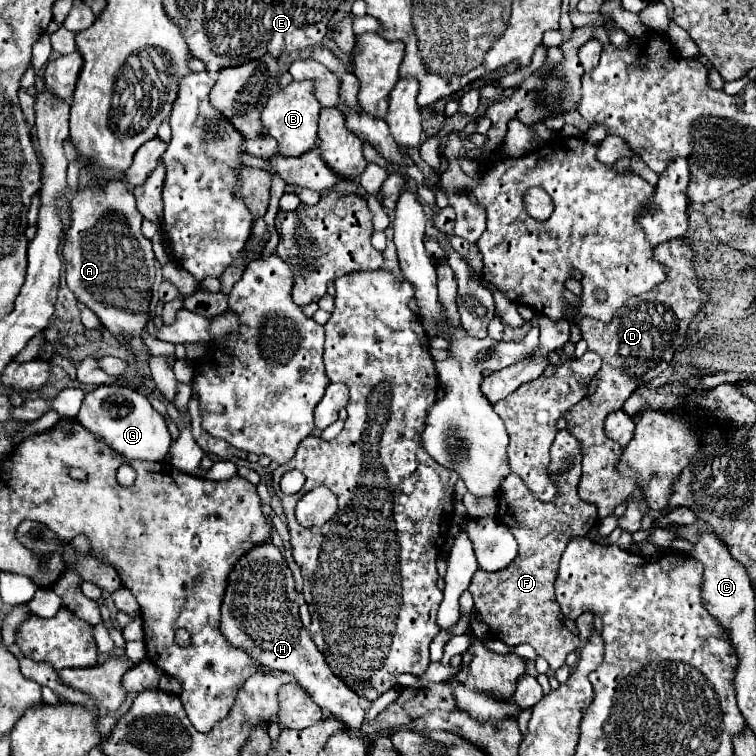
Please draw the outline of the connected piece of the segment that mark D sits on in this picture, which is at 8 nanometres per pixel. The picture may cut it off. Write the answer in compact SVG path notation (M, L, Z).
M673 238L657 246L657 258L667 262L667 282L649 290L647 294L635 296L623 304L623 310L615 314L611 324L595 322L591 318L579 318L579 328L589 350L603 358L599 382L589 398L583 398L567 414L567 428L575 432L583 452L583 474L579 480L579 496L593 502L599 508L599 516L613 514L615 506L625 502L639 486L635 478L619 472L623 446L605 434L605 416L623 406L635 388L647 384L651 378L661 374L669 364L677 348L683 346L687 328L695 314L709 302L709 290L703 288L703 280L695 272L695 248L687 238Z

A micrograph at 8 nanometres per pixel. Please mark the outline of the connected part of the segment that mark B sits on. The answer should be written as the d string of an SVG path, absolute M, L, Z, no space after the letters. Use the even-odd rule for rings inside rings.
M307 80L291 82L285 90L277 90L269 98L261 118L263 118L263 126L267 126L269 134L279 142L281 156L299 156L315 148L319 110L321 110L321 104L315 96L315 82L307 82Z

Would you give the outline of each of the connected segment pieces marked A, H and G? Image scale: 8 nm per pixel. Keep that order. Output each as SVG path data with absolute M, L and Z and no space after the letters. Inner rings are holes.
M113 180L99 188L77 192L71 200L71 208L73 208L71 228L65 232L65 244L63 244L67 286L75 294L77 302L93 310L101 320L101 324L107 330L111 330L119 342L127 342L129 348L141 356L139 362L143 362L145 344L141 342L141 332L149 320L149 302L151 302L157 258L153 254L151 242L141 234L143 216L137 210L135 196L127 190L123 182Z
M271 542L255 546L255 550L245 554L229 574L221 606L221 634L231 646L245 650L263 666L293 676L295 682L309 692L315 704L341 720L351 734L363 736L361 724L365 710L361 708L359 696L331 672L309 632L303 628L293 574L281 552Z
M99 386L85 394L83 406L77 414L79 424L99 436L107 446L125 456L127 460L147 460L147 462L163 462L169 446L171 434L167 430L165 416L159 414L139 390L125 386Z

